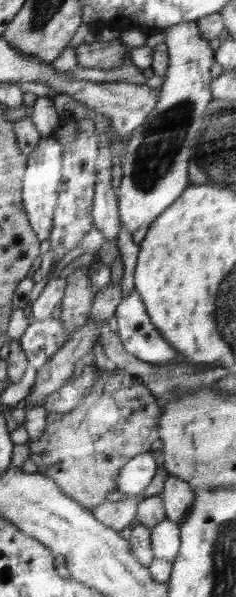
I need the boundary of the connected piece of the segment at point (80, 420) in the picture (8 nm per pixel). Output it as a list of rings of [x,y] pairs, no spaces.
[[[109,368],[94,382],[90,394],[86,394],[74,410],[68,413],[58,413],[50,410],[46,416],[44,434],[32,442],[28,440],[26,447],[30,448],[30,460],[37,466],[37,472],[48,476],[56,482],[60,490],[72,500],[80,503],[88,510],[104,503],[109,490],[116,488],[116,475],[134,456],[150,451],[152,442],[159,439],[160,414],[164,412],[157,402],[154,393],[149,391],[141,378],[128,374],[125,370]]]

